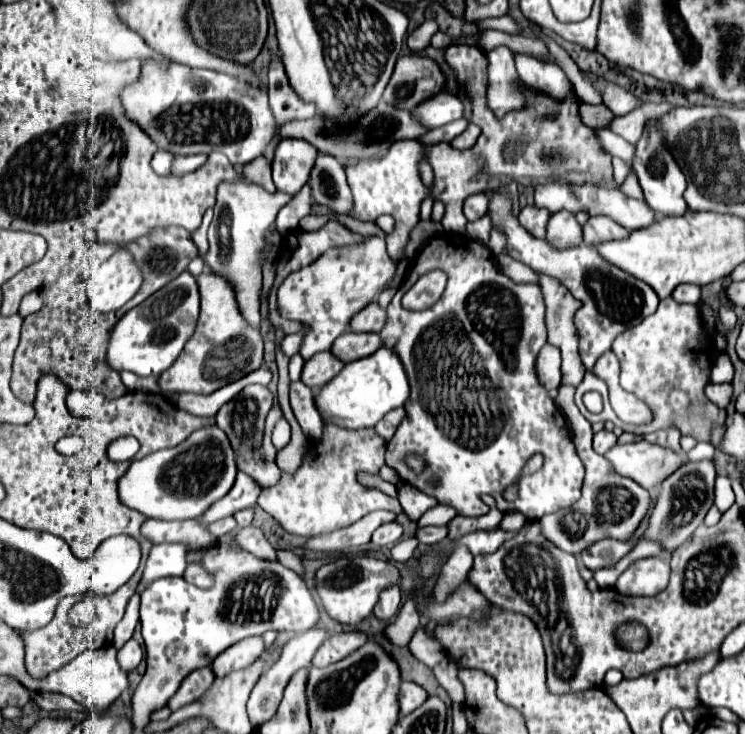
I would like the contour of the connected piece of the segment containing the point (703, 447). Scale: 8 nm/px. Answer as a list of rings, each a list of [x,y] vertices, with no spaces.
[[[697,443],[689,453],[687,459],[689,461],[701,461],[701,459],[711,459],[715,453],[715,447],[711,443]]]

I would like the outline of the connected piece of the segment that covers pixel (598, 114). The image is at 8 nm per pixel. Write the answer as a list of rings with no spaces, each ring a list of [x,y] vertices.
[[[587,103],[579,105],[579,115],[585,125],[597,127],[597,129],[605,129],[615,117],[605,105],[587,105]]]

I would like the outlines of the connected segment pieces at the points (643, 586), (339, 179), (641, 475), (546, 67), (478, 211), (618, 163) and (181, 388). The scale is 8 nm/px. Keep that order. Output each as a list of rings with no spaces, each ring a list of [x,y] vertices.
[[[645,557],[633,561],[617,579],[615,589],[621,595],[655,595],[669,581],[667,557]]]
[[[319,153],[307,185],[311,187],[313,203],[323,205],[333,213],[349,211],[351,191],[345,181],[345,171],[335,157]]]
[[[643,439],[625,445],[615,443],[605,453],[605,459],[619,475],[637,481],[647,491],[655,491],[661,481],[683,465],[681,455],[673,455],[673,451],[665,451],[663,447],[651,445]]]
[[[515,55],[515,67],[521,75],[521,81],[527,85],[545,91],[547,95],[563,101],[573,93],[573,83],[559,65],[541,63],[529,55]]]
[[[475,193],[475,195],[469,195],[463,203],[463,213],[467,217],[467,221],[477,221],[485,215],[485,207],[487,207],[487,199],[485,199],[485,193]]]
[[[613,157],[611,163],[613,163],[613,177],[615,177],[615,181],[621,185],[623,179],[627,177],[627,173],[631,171],[631,167],[629,167],[625,161],[621,161],[619,157]]]
[[[205,267],[197,277],[201,287],[201,315],[193,339],[185,345],[185,351],[177,357],[177,363],[161,375],[159,389],[165,397],[175,393],[213,393],[235,379],[257,371],[263,363],[263,339],[261,331],[251,327],[237,303],[233,285]]]

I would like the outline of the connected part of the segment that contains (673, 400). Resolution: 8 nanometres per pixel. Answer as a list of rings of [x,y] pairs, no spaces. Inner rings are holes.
[[[673,297],[663,299],[653,315],[649,315],[643,323],[623,331],[613,341],[613,351],[621,363],[621,387],[641,399],[653,413],[653,419],[645,425],[627,425],[623,423],[607,401],[607,387],[603,381],[587,373],[575,393],[575,403],[587,421],[611,421],[623,431],[631,431],[637,435],[653,433],[661,427],[677,427],[683,435],[693,435],[697,441],[709,441],[711,427],[715,423],[725,423],[725,411],[713,407],[703,395],[705,383],[709,383],[711,375],[711,359],[705,353],[705,345],[697,343],[697,335],[701,333],[701,317],[697,305],[677,303]],[[587,391],[597,391],[603,397],[603,411],[593,415],[583,405],[583,395]]]

